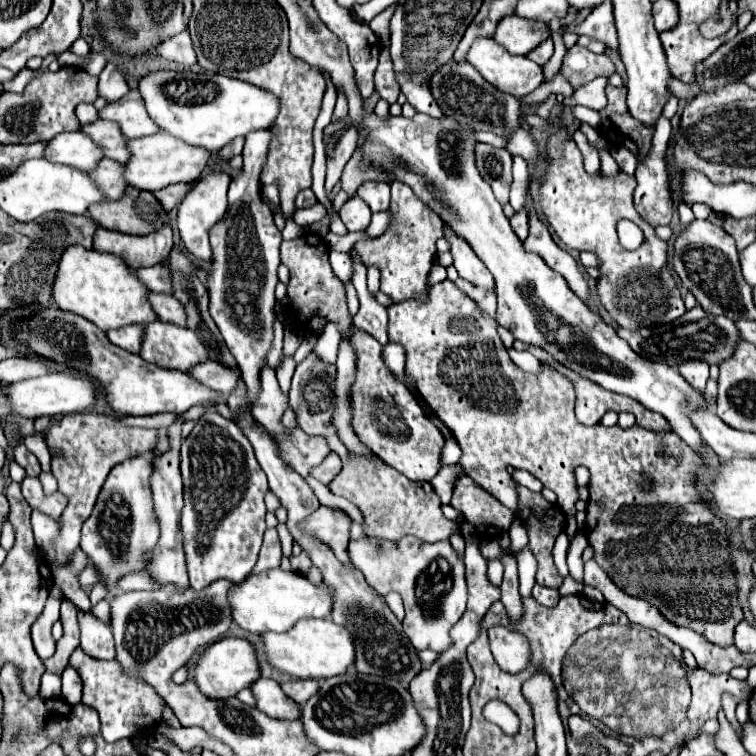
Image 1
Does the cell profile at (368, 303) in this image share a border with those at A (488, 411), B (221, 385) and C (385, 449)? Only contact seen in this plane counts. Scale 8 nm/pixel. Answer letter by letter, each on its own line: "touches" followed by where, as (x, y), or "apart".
A: touches (388, 324)
B: apart
C: touches (369, 334)

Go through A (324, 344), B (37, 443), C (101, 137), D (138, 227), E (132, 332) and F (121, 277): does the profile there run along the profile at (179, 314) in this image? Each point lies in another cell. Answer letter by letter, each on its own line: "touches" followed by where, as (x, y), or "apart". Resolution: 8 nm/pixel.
A: apart
B: apart
C: apart
D: apart
E: apart
F: touches (152, 306)

